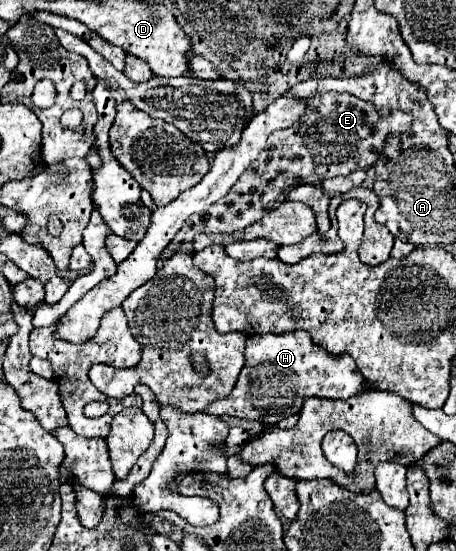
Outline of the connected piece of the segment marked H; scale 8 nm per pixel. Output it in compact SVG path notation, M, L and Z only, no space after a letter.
M303 330L289 334L251 336L247 338L244 356L245 366L231 396L209 404L209 408L205 408L207 414L229 414L245 420L277 424L279 420L297 414L309 396L349 400L351 396L359 396L367 390L365 378L361 372L357 372L357 364L349 354L329 356L325 350L313 344L309 334Z

